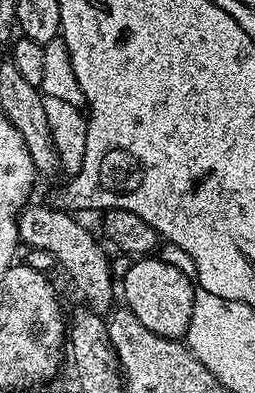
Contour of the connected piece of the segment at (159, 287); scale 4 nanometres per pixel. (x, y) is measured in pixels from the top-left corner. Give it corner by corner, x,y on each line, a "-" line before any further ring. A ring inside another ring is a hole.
145,255
131,263
133,265
124,273
124,285
122,281
123,304
134,315
138,315
138,323
154,331
154,335
187,338
190,319
194,315
194,299
198,292
193,278
178,271
178,267
166,263
160,255

